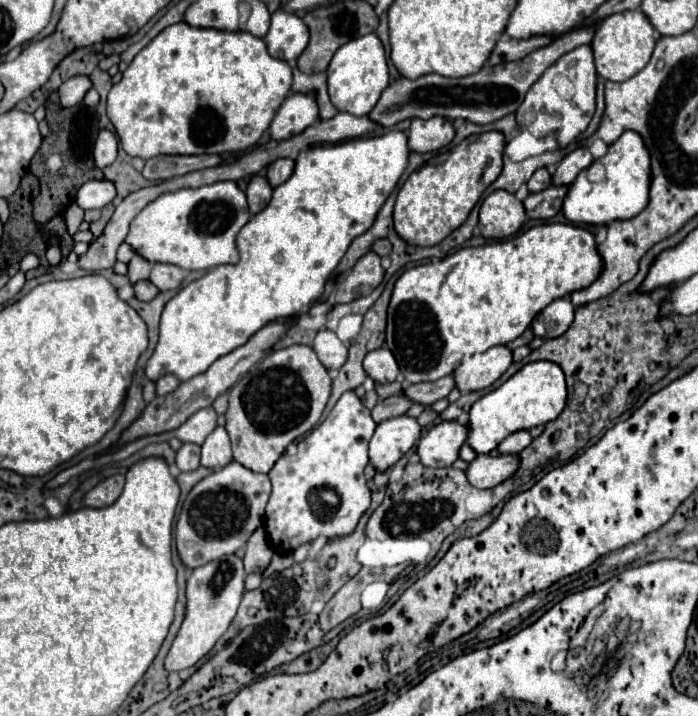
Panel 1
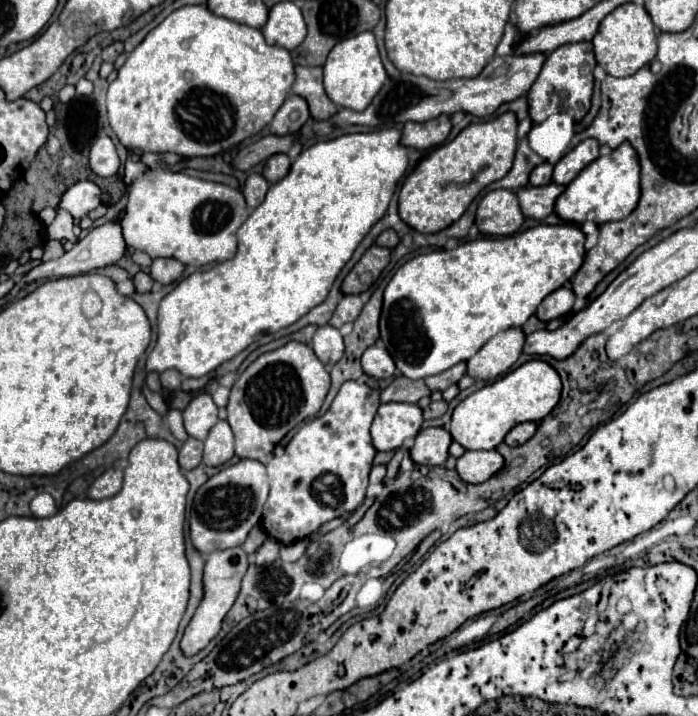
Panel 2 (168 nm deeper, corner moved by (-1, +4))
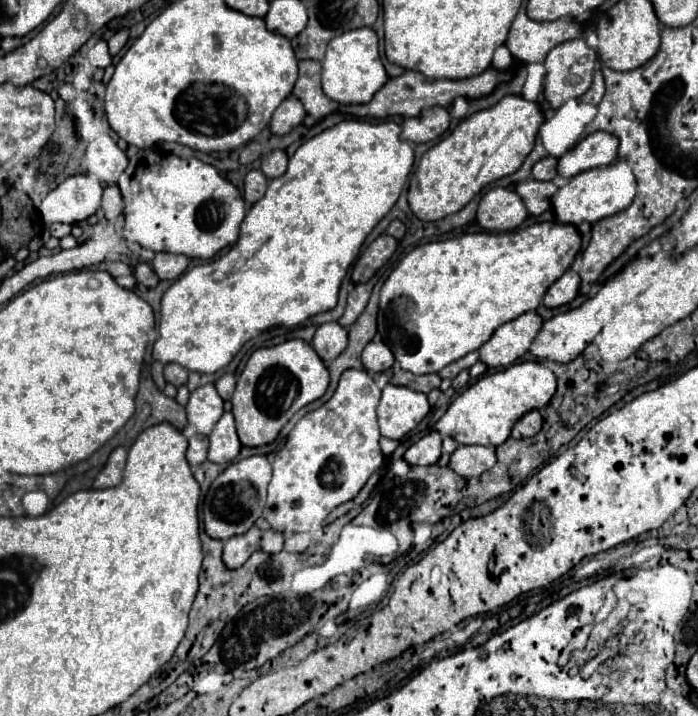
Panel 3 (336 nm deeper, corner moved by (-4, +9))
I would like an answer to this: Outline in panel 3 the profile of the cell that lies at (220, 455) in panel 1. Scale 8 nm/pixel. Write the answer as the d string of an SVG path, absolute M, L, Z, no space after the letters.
M223 413L223 417L215 423L209 435L209 461L213 463L229 463L241 451L239 437L235 433L235 419L231 413Z

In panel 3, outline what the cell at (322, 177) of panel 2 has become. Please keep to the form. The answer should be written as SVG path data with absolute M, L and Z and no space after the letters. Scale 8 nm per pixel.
M344 119L305 141L289 159L285 175L271 179L267 193L249 209L233 249L225 257L185 271L165 291L153 359L163 365L179 363L197 373L215 373L227 367L249 339L271 327L295 327L321 311L333 309L347 269L359 257L365 237L399 199L413 161L413 147L401 139L401 127L393 120L374 123Z

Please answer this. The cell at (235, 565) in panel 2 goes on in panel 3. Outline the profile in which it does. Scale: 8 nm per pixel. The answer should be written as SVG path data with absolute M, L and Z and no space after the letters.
M251 527L251 531L243 535L235 535L223 543L223 563L229 569L241 567L253 551L259 549L261 541L261 531L257 527Z

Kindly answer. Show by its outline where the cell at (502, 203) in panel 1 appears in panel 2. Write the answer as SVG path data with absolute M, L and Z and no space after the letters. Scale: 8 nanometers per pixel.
M510 190L488 192L476 212L476 226L482 234L490 236L510 236L518 232L524 216L518 206L518 198Z

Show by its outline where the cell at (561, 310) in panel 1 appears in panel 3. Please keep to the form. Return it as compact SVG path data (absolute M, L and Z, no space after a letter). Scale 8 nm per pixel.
M573 269L565 271L565 273L547 289L545 299L543 299L545 307L553 309L553 307L561 307L561 305L571 303L571 301L575 299L577 291L579 291L579 283L581 283L581 279L579 279L579 275L577 275Z

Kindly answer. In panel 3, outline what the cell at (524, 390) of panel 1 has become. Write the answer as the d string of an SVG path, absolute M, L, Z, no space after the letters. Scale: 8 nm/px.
M537 361L515 363L503 371L479 377L449 405L445 415L435 423L441 435L453 437L459 445L501 445L515 421L531 409L543 409L557 391L555 373Z

